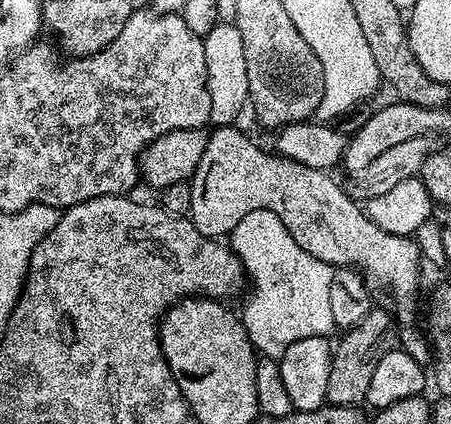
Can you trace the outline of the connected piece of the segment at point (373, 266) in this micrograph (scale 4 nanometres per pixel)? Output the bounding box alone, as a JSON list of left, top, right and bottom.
[190,126,422,324]

